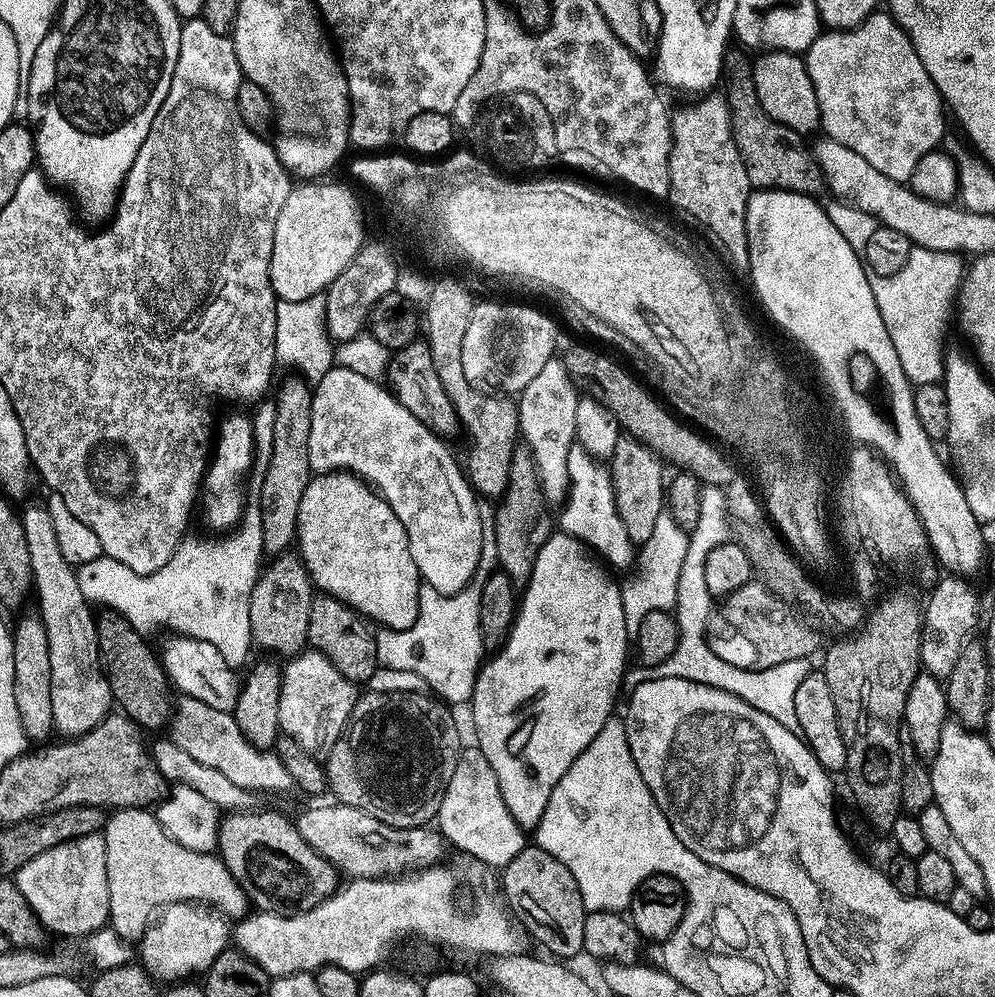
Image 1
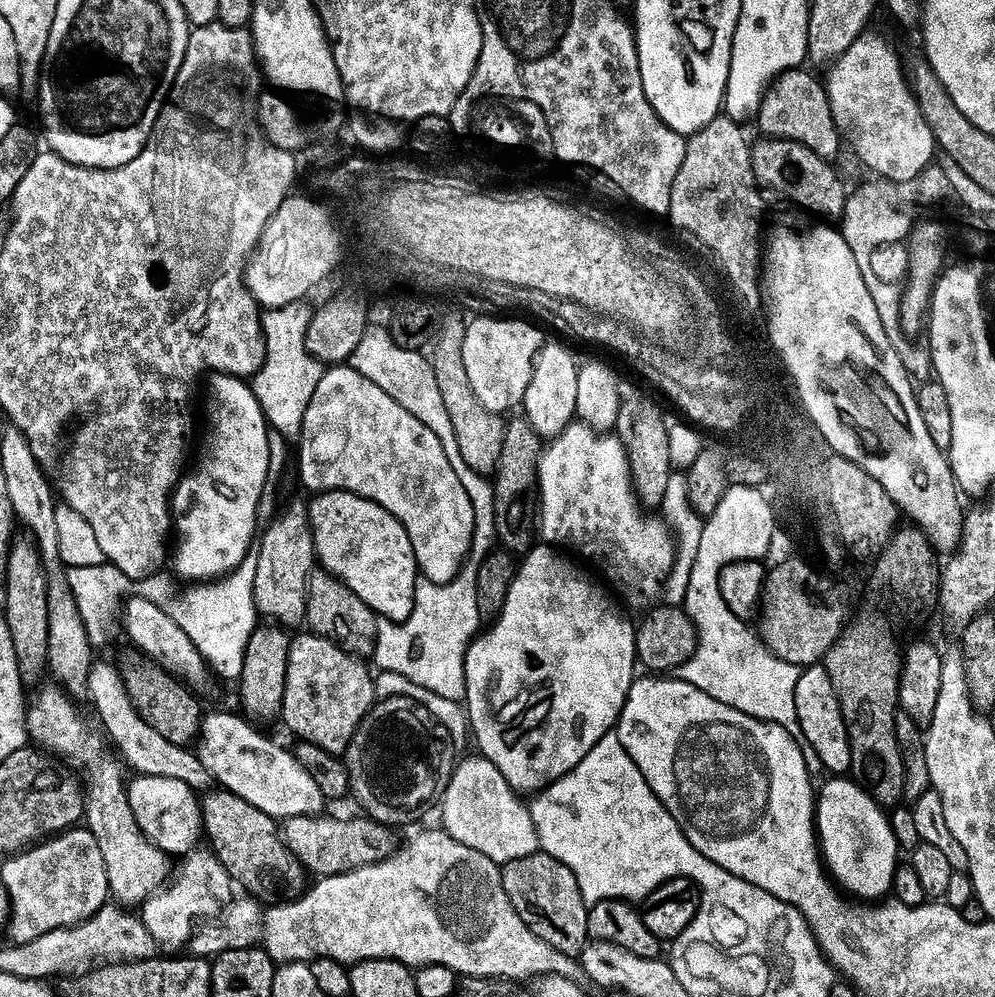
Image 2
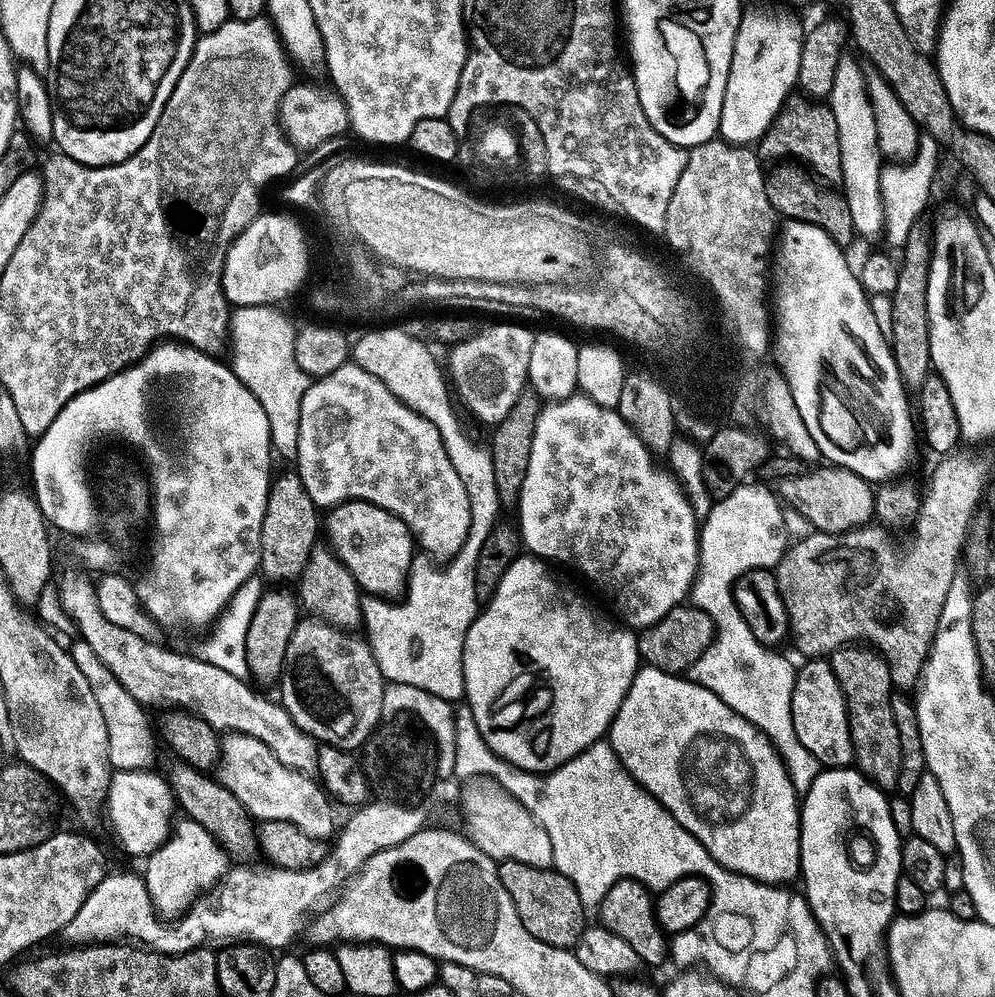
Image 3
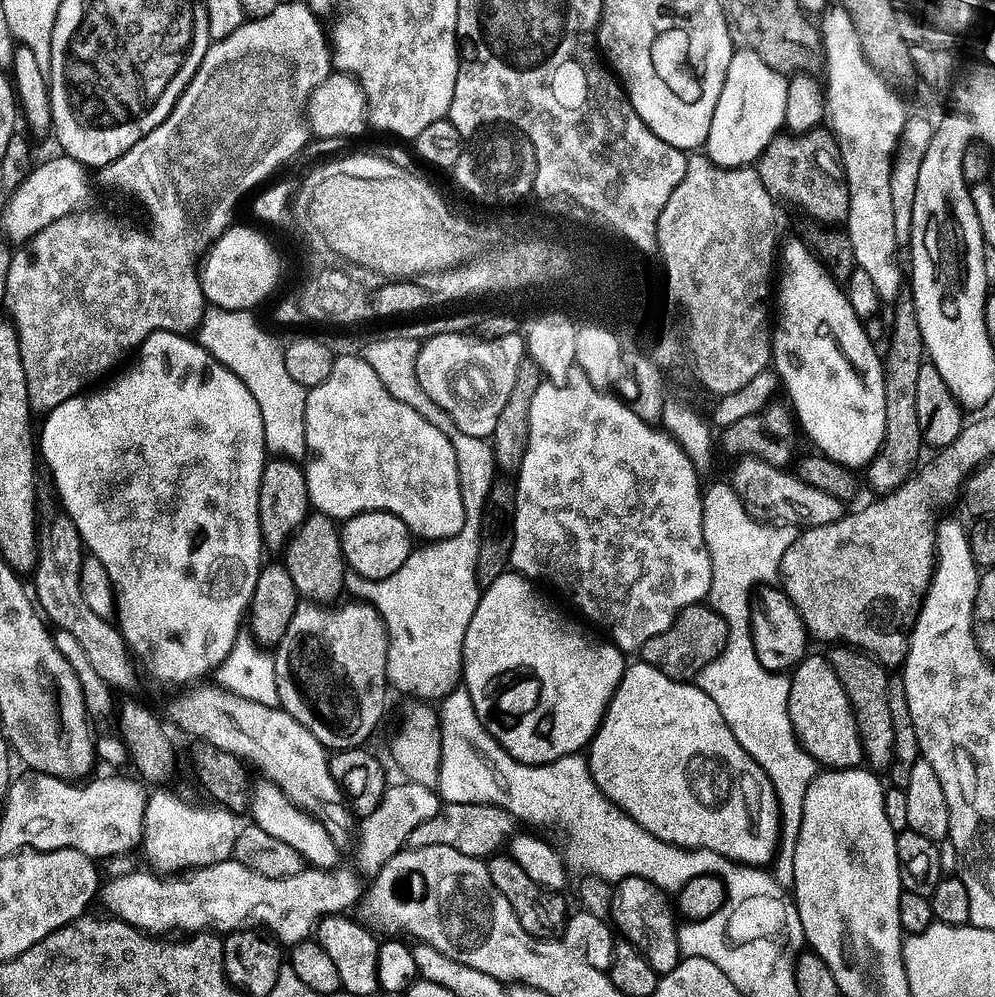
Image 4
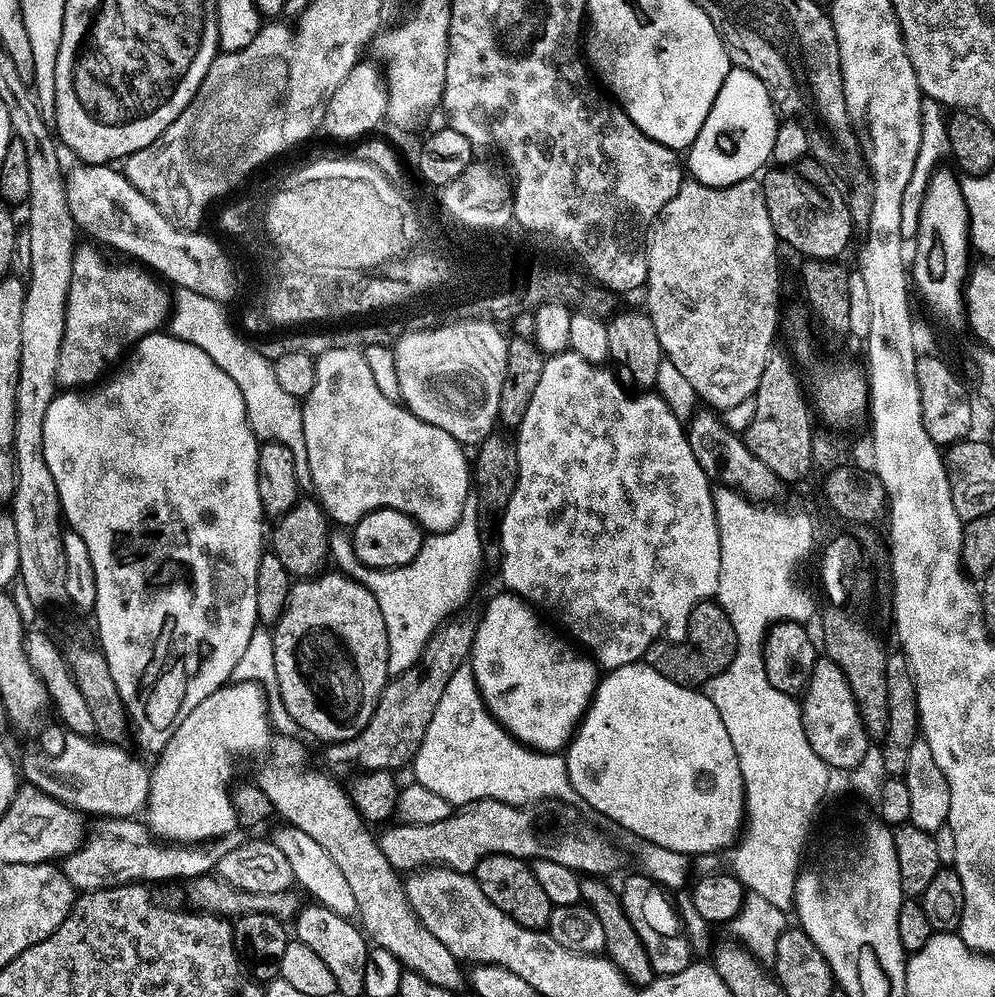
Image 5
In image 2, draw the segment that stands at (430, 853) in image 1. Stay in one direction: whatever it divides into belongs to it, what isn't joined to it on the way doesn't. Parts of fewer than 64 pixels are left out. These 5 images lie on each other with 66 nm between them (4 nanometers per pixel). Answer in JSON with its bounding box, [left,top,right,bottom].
[282,815,382,877]

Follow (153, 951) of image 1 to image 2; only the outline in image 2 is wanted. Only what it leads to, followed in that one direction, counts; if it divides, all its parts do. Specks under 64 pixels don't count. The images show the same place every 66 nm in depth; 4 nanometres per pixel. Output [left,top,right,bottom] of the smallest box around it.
[140,848,234,949]

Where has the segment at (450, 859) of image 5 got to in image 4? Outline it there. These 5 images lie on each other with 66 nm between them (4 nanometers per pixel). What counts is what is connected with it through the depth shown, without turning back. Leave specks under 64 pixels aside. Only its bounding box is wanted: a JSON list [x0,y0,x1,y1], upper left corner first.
[401,802,565,863]

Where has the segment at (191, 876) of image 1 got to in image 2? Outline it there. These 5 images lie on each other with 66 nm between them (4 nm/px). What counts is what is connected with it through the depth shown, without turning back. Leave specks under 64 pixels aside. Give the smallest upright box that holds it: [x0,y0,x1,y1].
[27,684,170,906]

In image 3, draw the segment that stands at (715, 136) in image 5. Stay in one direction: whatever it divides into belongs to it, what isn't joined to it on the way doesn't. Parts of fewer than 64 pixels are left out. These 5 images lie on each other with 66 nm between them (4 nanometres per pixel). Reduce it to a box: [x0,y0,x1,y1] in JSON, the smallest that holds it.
[720,8,806,146]

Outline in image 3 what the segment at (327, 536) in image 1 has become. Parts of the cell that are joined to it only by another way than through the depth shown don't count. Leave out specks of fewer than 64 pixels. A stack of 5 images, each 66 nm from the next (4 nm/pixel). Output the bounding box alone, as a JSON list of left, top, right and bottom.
[326,500,418,598]

